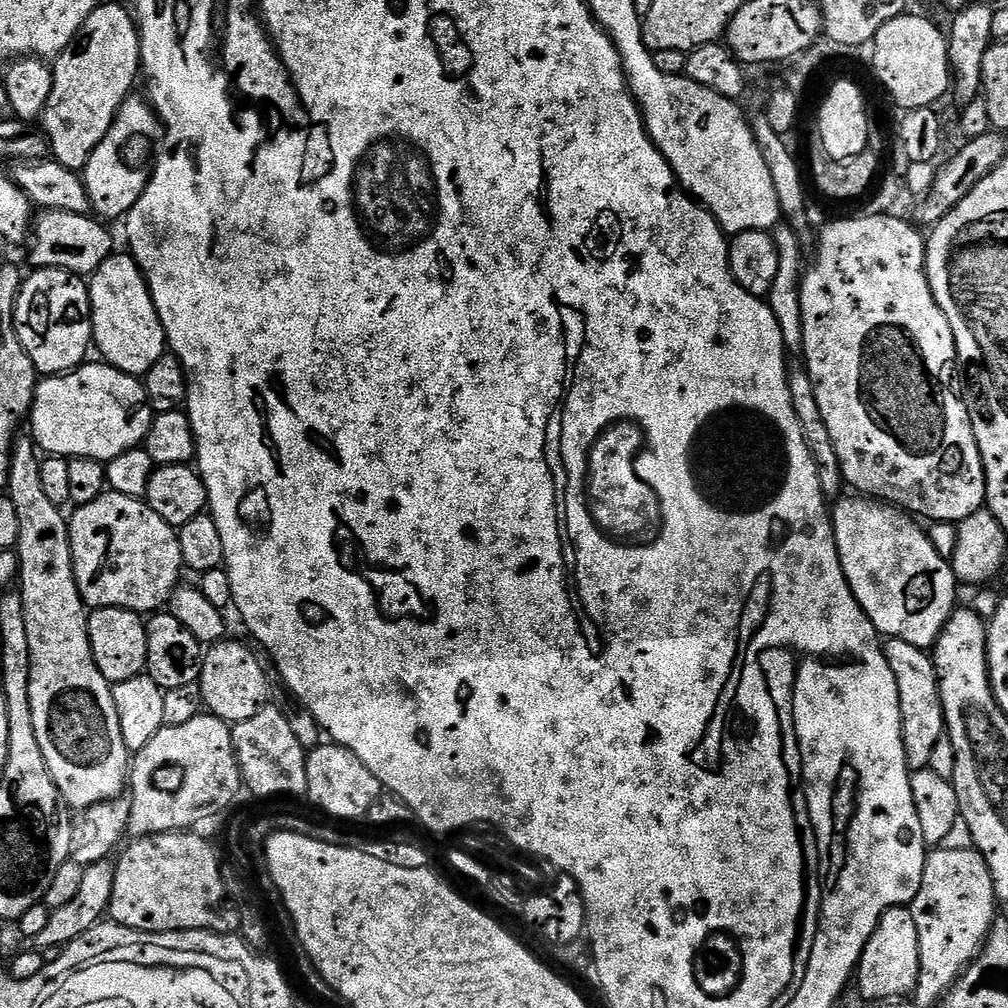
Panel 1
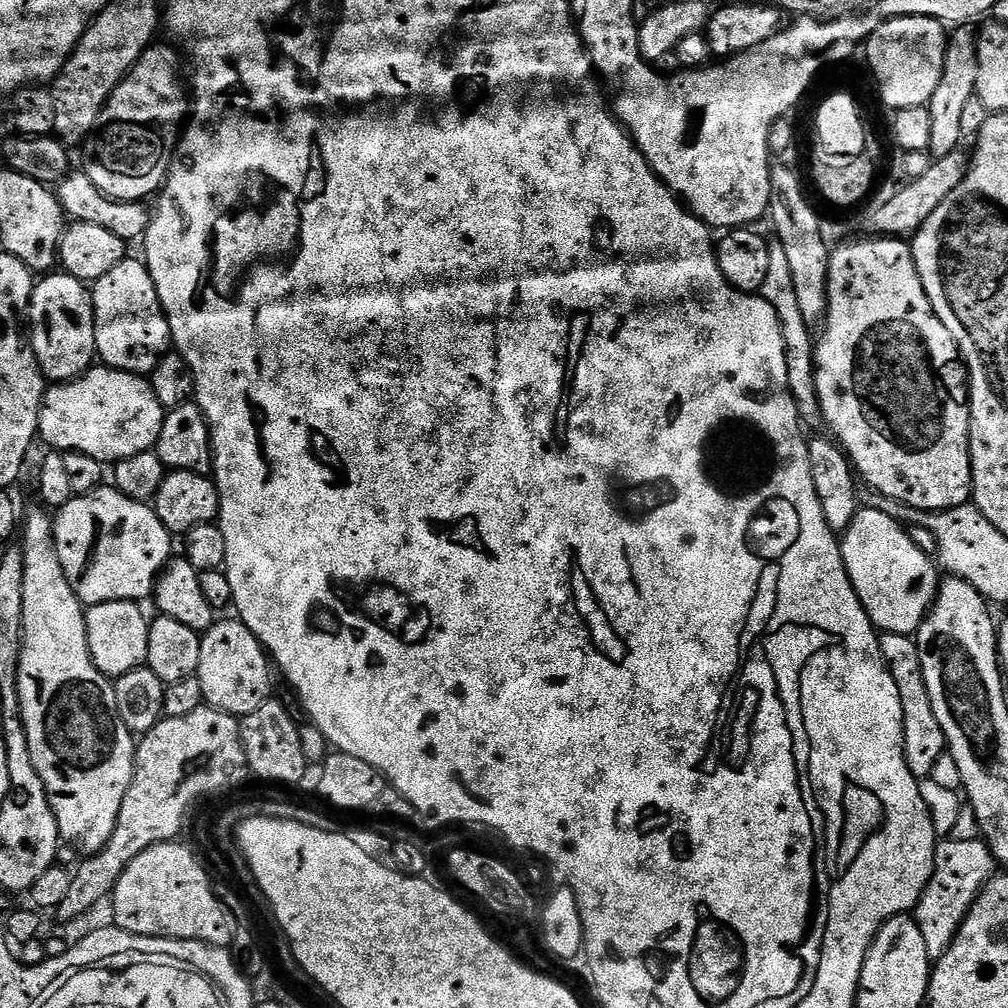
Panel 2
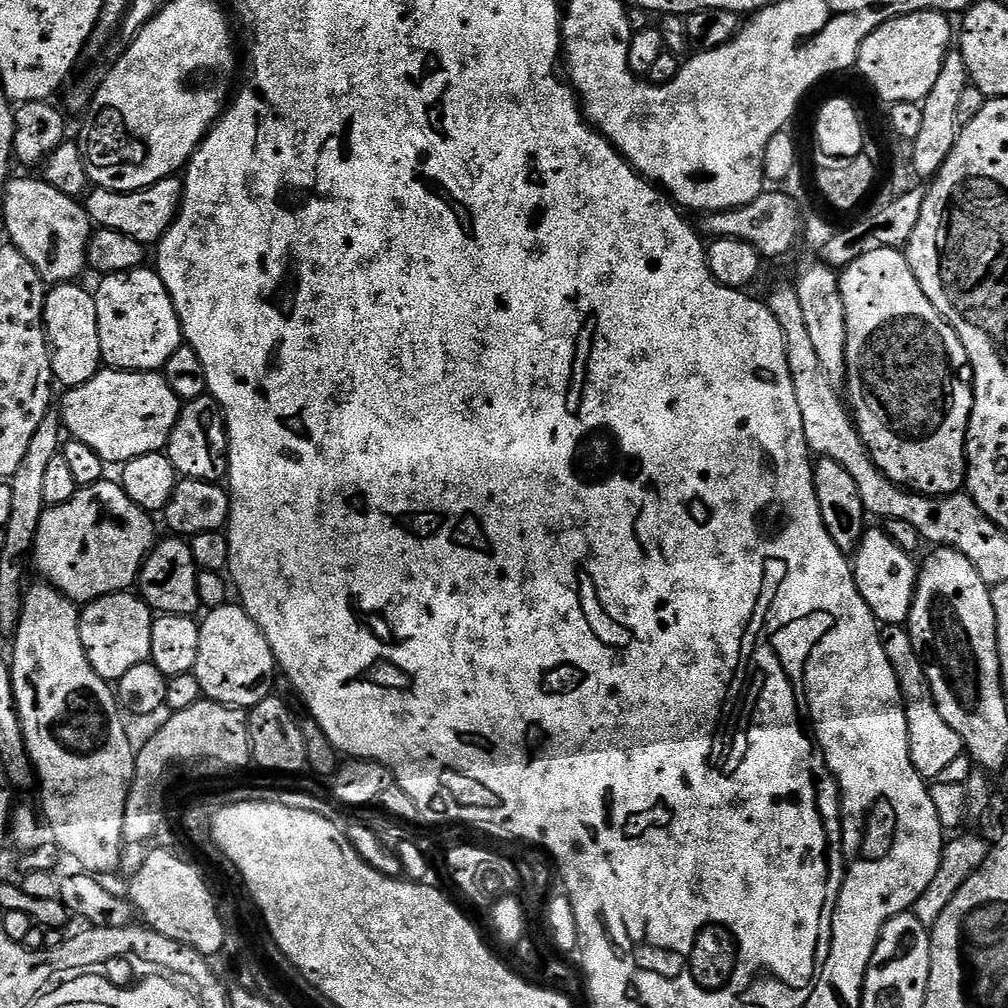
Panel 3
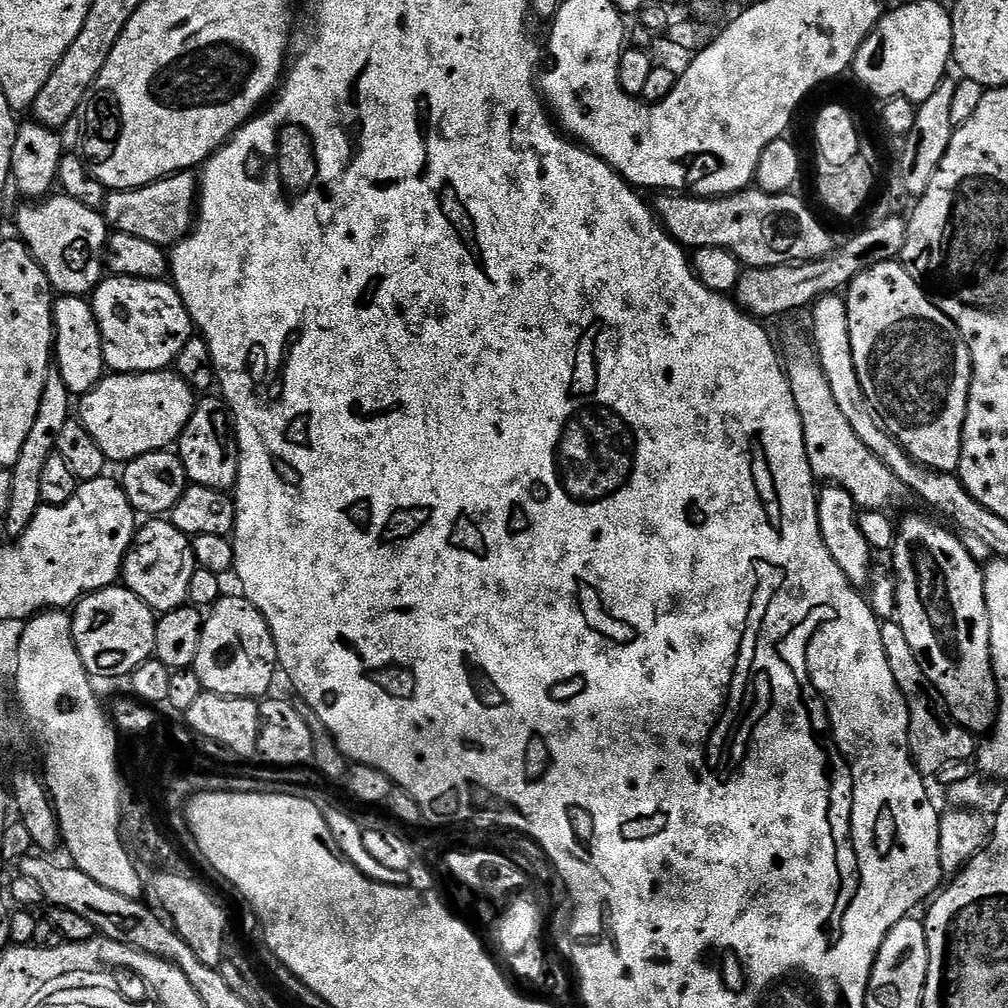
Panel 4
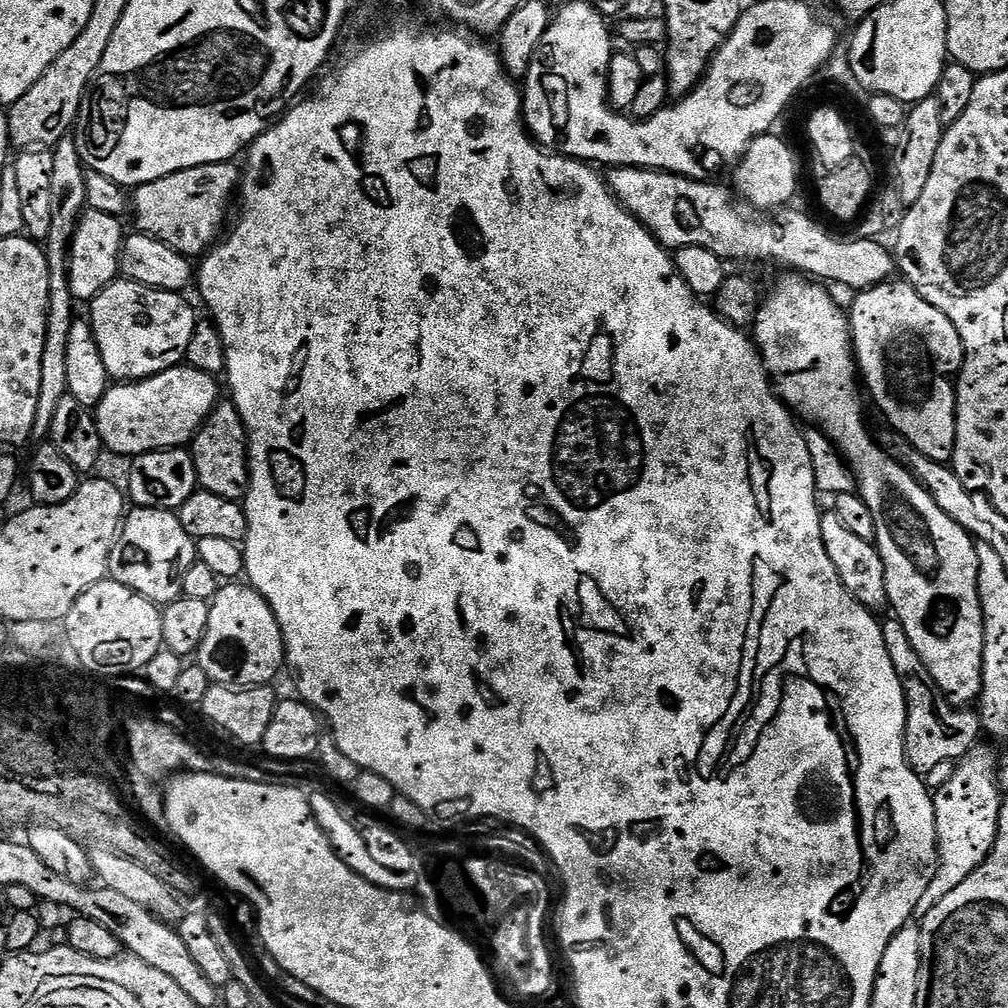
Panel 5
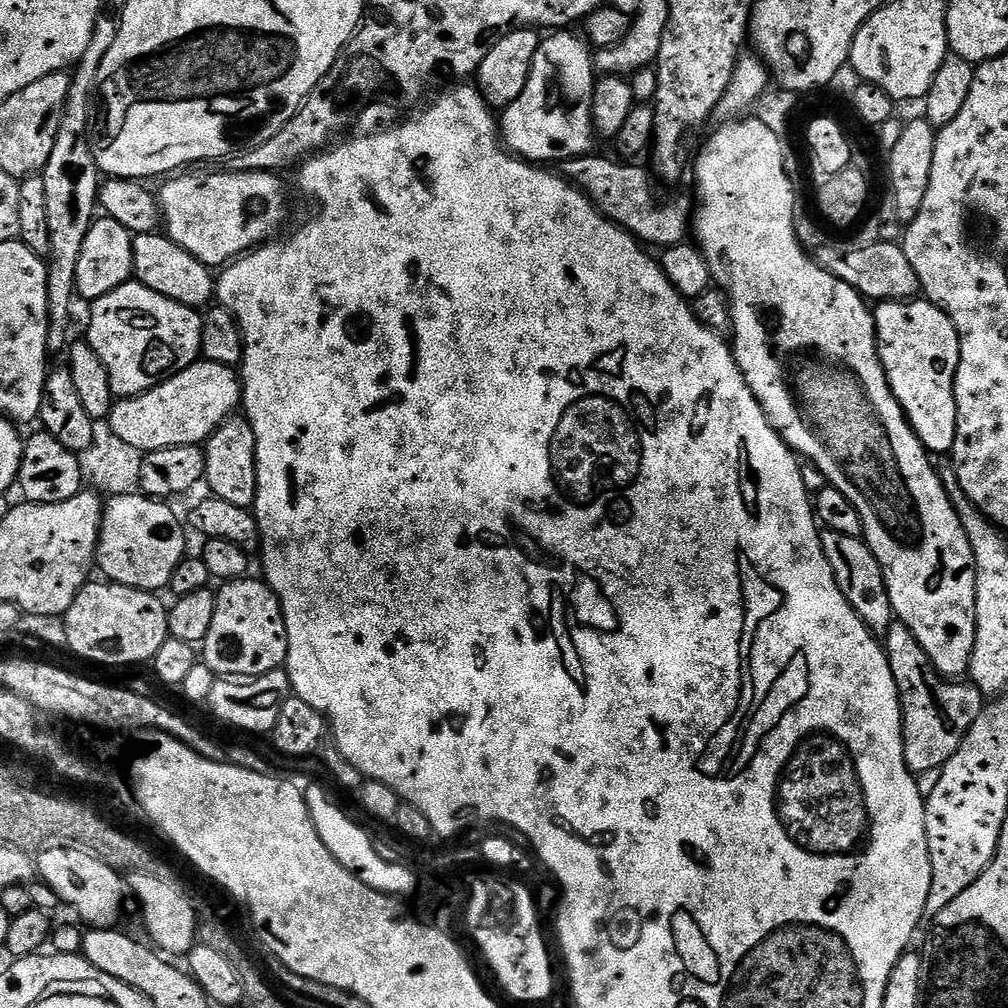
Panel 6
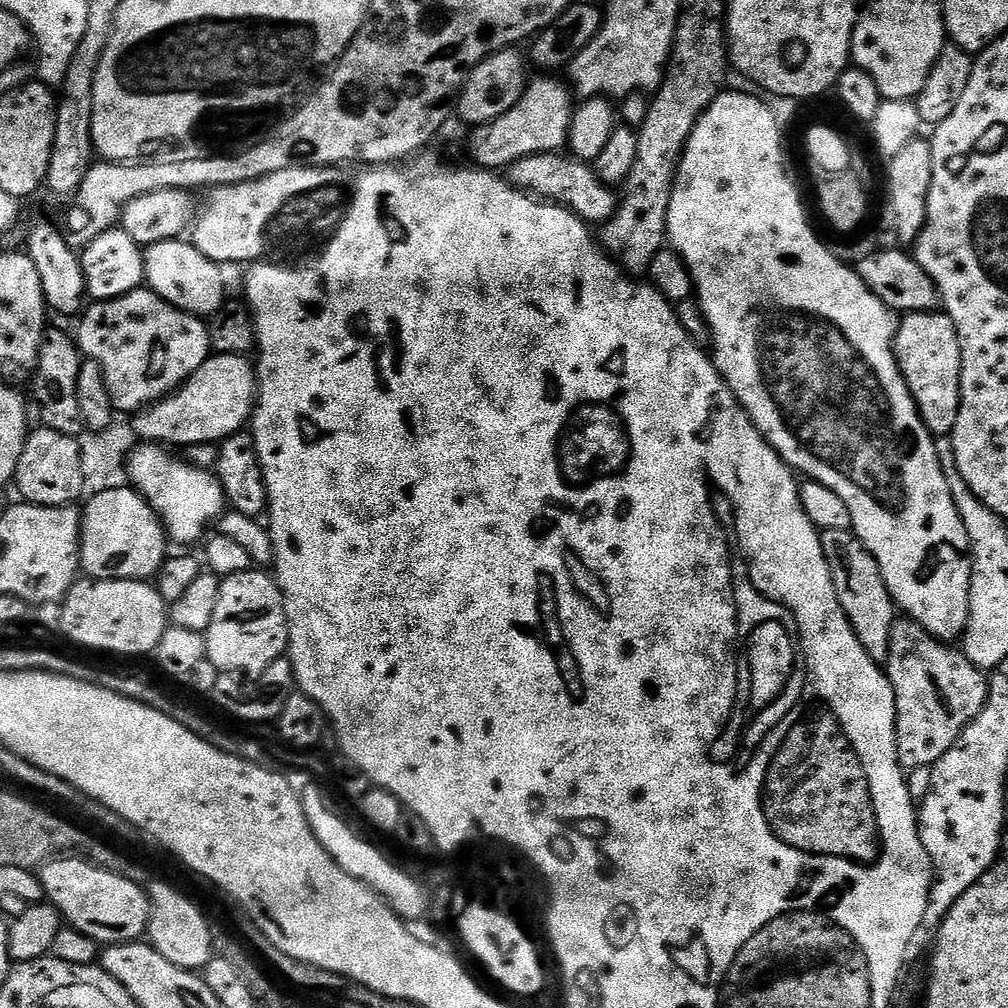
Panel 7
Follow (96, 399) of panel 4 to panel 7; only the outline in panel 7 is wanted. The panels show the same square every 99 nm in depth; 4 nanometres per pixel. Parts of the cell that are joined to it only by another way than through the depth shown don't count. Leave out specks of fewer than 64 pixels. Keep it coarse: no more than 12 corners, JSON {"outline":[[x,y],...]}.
{"outline":[[212,354],[135,413],[137,437],[216,444],[251,421],[248,356]]}

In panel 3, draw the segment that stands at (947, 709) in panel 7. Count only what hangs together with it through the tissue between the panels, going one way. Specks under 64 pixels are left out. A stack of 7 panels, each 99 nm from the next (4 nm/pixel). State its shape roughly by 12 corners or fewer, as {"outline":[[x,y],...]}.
{"outline":[[907,627],[881,631],[900,683],[910,762],[936,782],[966,749],[950,730]]}

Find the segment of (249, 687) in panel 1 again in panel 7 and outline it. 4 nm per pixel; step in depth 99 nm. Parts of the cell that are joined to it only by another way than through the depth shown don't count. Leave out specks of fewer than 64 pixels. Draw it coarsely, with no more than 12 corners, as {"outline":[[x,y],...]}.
{"outline":[[225,576],[206,633],[224,674],[261,674],[288,650],[280,585]]}

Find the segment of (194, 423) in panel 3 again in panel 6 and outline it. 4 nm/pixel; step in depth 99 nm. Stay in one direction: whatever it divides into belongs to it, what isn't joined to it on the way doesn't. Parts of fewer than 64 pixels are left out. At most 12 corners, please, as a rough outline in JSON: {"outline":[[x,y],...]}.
{"outline":[[233,414],[203,445],[208,492],[251,509],[254,426]]}

